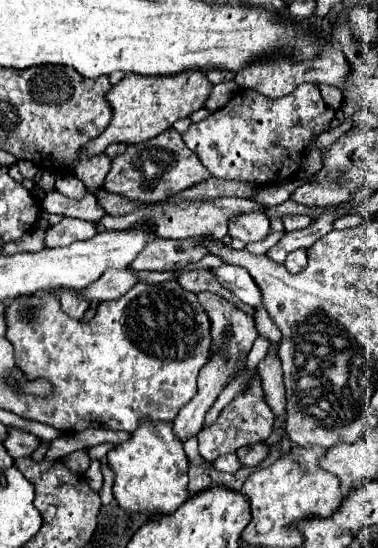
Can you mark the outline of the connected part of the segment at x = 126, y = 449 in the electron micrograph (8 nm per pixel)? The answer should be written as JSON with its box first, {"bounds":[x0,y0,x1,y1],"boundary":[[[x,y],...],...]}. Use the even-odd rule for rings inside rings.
{"bounds":[107,422,189,518],"boundary":[[[141,422],[141,426],[131,434],[131,440],[117,444],[107,454],[107,460],[115,472],[115,500],[125,512],[139,512],[147,518],[165,516],[175,512],[189,498],[189,460],[185,456],[183,444],[173,434],[173,426],[167,422]]]}

